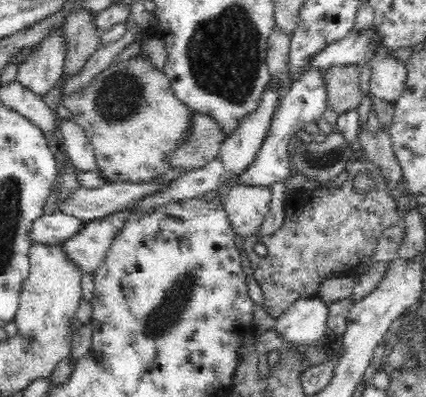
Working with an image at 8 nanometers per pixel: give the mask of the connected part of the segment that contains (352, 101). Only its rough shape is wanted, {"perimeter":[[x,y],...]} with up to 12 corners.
{"perimeter":[[358,65],[323,72],[327,107],[338,114],[362,100]]}

